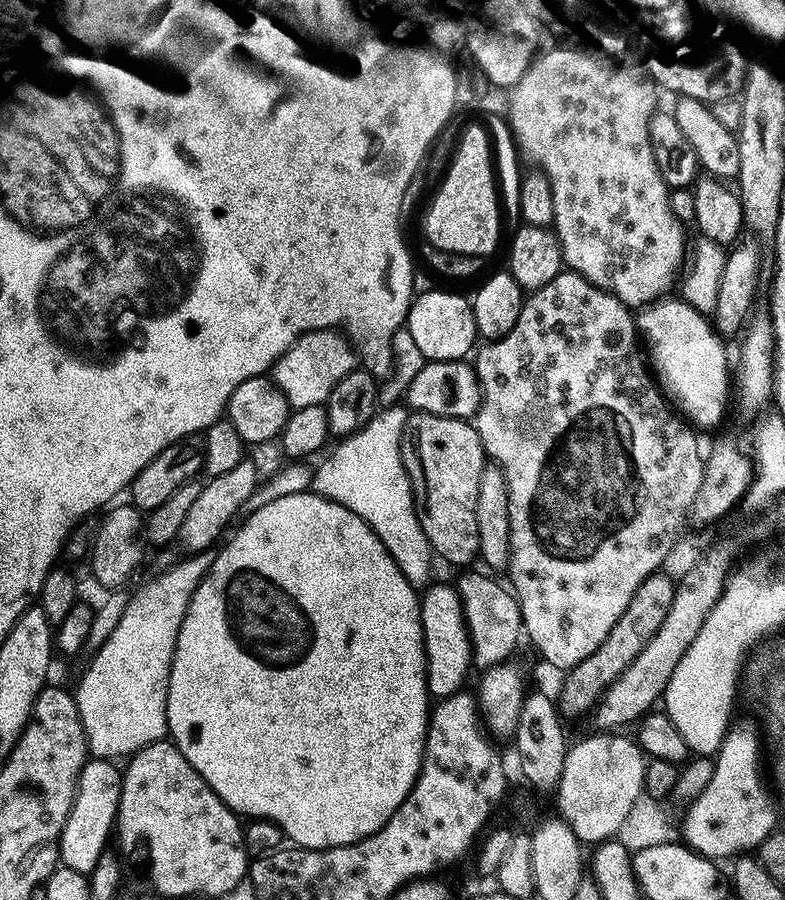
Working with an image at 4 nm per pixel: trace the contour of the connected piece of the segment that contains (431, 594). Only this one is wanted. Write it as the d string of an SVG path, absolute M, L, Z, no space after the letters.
M429 585L423 591L420 602L420 617L423 624L424 652L427 655L427 686L429 695L441 700L463 689L463 684L472 670L472 641L469 638L468 626L464 620L464 606L459 589L455 585Z

